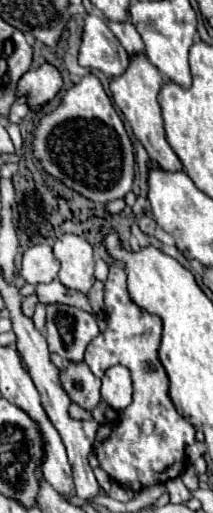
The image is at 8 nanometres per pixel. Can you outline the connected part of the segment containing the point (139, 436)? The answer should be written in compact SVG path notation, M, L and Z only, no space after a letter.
M118 263L110 265L110 275L104 283L104 313L108 329L90 341L84 361L98 378L102 378L114 363L128 367L134 397L120 413L118 423L100 425L92 453L110 479L132 491L140 491L156 483L166 483L182 473L186 463L186 445L194 443L194 427L178 415L168 397L168 375L158 359L162 321L132 303L126 289L126 271Z

